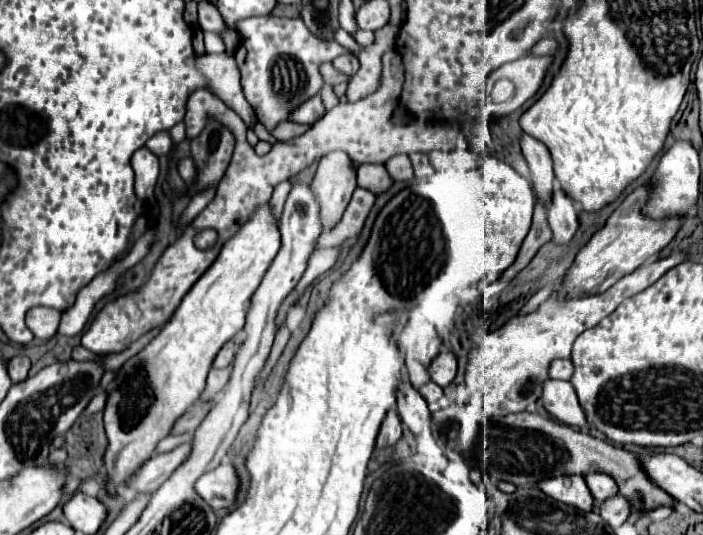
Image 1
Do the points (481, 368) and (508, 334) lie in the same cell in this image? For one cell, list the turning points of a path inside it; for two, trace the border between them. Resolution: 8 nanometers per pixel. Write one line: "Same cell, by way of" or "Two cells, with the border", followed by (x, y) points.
Same cell, by way of (495, 351)

